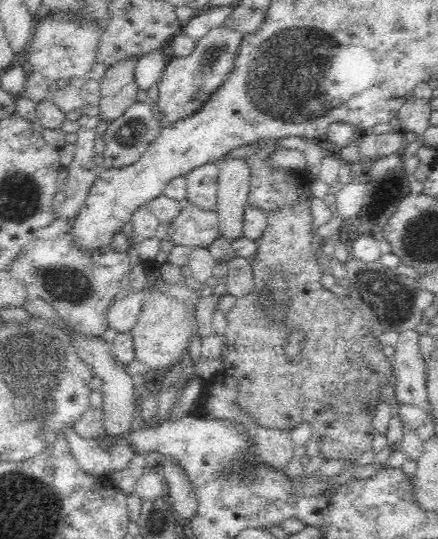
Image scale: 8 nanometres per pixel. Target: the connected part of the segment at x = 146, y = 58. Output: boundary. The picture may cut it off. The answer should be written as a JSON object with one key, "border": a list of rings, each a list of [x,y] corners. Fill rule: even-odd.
{"border":[[[165,44],[139,57],[134,69],[134,80],[138,84],[138,89],[146,91],[154,83],[157,83],[164,67],[166,67],[169,56],[168,44]]]}

